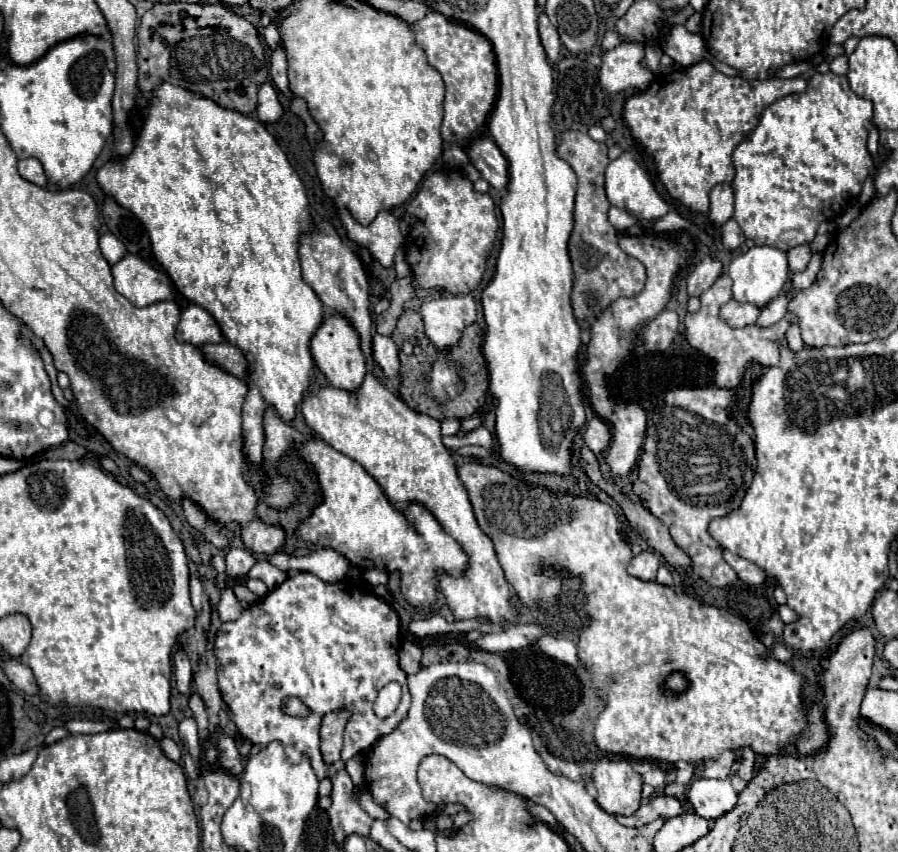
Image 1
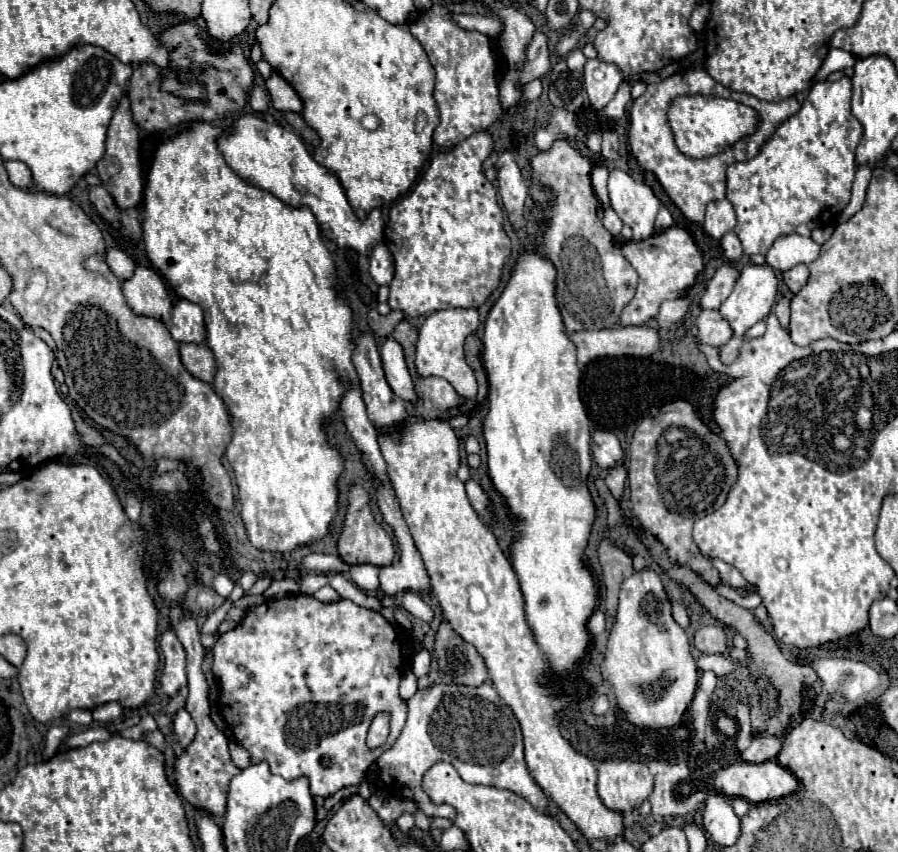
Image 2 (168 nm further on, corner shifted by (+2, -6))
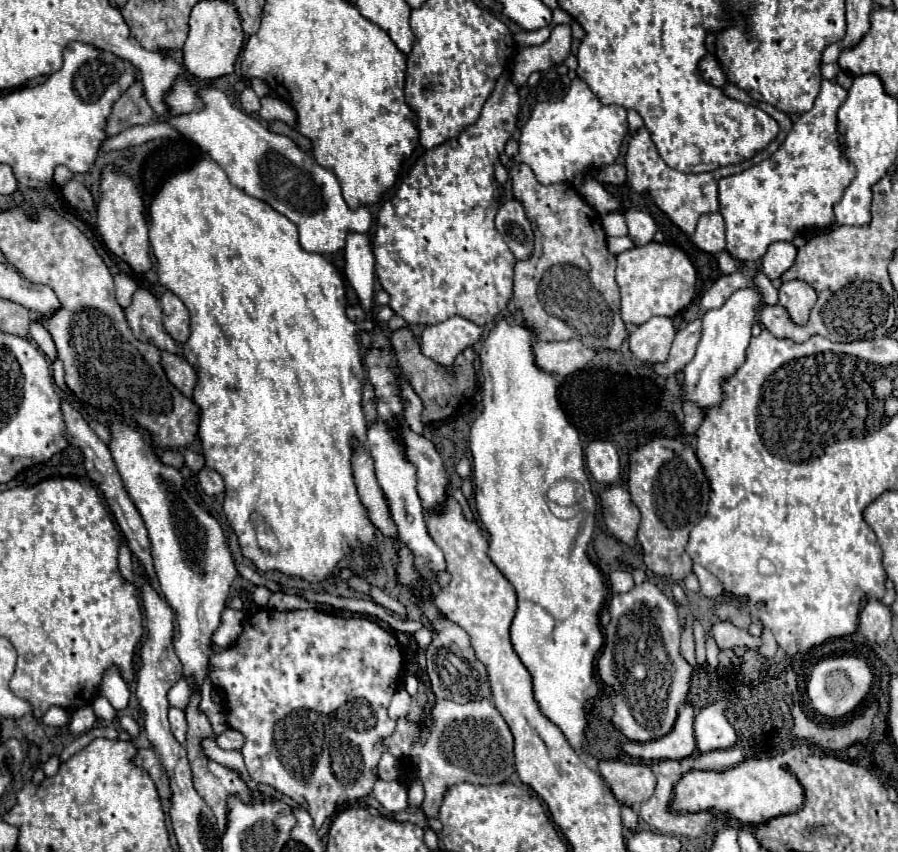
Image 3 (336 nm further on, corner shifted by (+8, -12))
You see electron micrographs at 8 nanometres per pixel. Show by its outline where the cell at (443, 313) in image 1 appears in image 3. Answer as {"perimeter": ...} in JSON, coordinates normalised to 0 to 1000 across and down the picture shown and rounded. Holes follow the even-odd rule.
{"perimeter":[[[502,372],[493,379],[478,381],[471,386],[469,393],[469,414],[473,419],[480,419],[487,428],[493,428],[496,433],[504,433],[507,419],[527,403],[533,400],[538,386],[529,381],[527,377],[518,372]]]}

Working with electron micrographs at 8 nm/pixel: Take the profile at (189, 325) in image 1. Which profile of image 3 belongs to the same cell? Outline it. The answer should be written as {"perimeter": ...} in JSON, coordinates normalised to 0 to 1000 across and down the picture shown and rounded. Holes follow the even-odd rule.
{"perimeter":[[[184,342],[179,349],[179,363],[182,363],[182,384],[184,388],[204,405],[210,396],[210,365],[204,358],[204,353],[193,346],[190,342]]]}

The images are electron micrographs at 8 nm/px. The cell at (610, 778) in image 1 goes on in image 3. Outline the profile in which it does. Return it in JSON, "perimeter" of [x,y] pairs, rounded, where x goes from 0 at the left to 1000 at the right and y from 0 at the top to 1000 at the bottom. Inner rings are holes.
{"perimeter":[[[667,893],[667,910],[685,938],[698,947],[720,940],[729,928],[729,910],[718,896]]]}

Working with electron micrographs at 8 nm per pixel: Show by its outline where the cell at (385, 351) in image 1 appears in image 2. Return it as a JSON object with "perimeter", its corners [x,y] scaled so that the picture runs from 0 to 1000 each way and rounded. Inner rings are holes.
{"perimeter":[[[431,396],[422,405],[422,414],[424,414],[427,433],[429,433],[429,440],[431,440],[431,447],[438,457],[438,461],[455,473],[464,473],[467,466],[464,466],[458,438],[453,433],[447,405],[438,396]]]}

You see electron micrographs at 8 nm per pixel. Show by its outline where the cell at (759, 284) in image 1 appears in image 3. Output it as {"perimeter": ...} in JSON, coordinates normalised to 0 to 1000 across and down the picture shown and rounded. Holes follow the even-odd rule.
{"perimeter":[[[830,337],[818,342],[805,360],[792,363],[783,370],[783,396],[776,407],[774,419],[763,428],[763,457],[761,466],[774,471],[781,480],[798,475],[805,468],[803,447],[821,435],[821,431],[830,421],[830,410],[836,398],[836,384],[843,374],[843,365],[847,358],[847,346],[843,337]]]}

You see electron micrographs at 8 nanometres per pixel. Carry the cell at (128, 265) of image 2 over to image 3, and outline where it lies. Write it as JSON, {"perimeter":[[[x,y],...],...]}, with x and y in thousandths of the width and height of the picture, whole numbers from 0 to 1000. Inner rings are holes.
{"perimeter":[[[130,320],[128,325],[128,344],[130,344],[130,353],[135,360],[141,360],[146,356],[146,346],[153,339],[153,332],[148,325],[139,323],[139,320]]]}

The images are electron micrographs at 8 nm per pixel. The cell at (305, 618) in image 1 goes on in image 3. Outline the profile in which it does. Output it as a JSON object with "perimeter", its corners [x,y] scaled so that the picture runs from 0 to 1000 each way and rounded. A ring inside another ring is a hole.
{"perimeter":[[[342,715],[342,717],[286,717],[280,727],[273,729],[271,743],[257,759],[235,769],[233,795],[235,795],[237,804],[244,804],[251,811],[253,851],[273,865],[268,884],[271,884],[277,912],[284,914],[286,919],[304,924],[311,933],[324,933],[326,938],[329,935],[340,938],[340,950],[346,957],[351,973],[355,973],[360,968],[360,964],[373,954],[375,945],[411,933],[415,926],[415,919],[420,917],[420,893],[422,893],[424,884],[429,881],[429,877],[422,874],[422,867],[433,865],[440,858],[440,846],[433,844],[431,832],[433,832],[435,818],[442,809],[447,776],[449,776],[449,771],[447,771],[444,752],[440,750],[440,745],[435,745],[424,734],[420,734],[411,727],[384,727],[378,722],[349,717],[349,715]]]}

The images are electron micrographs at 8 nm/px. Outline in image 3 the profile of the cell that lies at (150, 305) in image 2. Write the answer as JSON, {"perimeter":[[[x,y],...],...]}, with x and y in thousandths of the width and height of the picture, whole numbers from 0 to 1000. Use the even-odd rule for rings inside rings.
{"perimeter":[[[155,337],[150,342],[146,358],[139,360],[139,372],[144,377],[148,393],[155,400],[170,403],[177,410],[184,410],[184,412],[190,412],[190,414],[199,414],[199,405],[182,386],[179,360],[177,360],[173,346],[166,339]]]}

